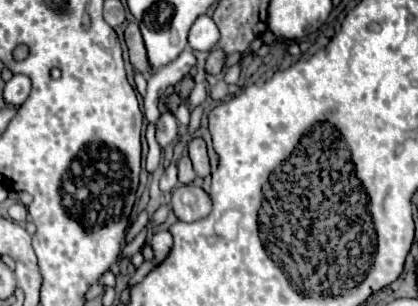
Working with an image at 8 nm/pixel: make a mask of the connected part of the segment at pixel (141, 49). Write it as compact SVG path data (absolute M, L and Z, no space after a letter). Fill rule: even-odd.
M135 22L127 26L127 30L125 30L125 42L127 42L127 48L129 48L129 58L131 58L133 68L139 70L139 72L143 72L145 76L149 76L151 68L149 68L149 62L147 62L145 44L143 44L139 26Z

